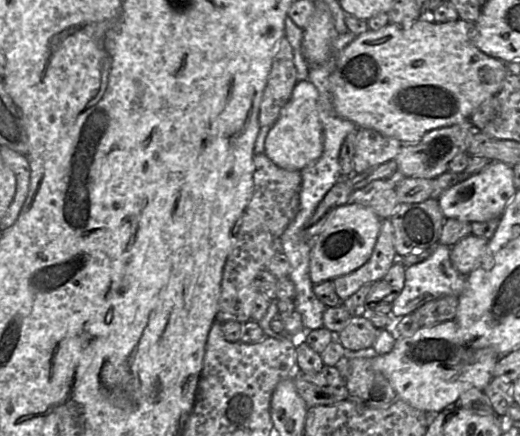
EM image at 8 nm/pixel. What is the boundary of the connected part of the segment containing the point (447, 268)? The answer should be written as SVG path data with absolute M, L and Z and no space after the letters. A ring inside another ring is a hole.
M437 243L432 254L426 260L406 267L404 288L392 303L392 316L394 318L401 319L403 316L412 314L427 302L443 296L460 296L462 294L466 287L466 277L453 267L450 253L450 246ZM416 298L421 298L421 301L414 306L408 306L408 302Z

